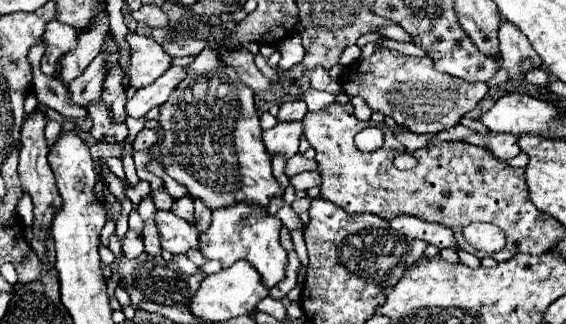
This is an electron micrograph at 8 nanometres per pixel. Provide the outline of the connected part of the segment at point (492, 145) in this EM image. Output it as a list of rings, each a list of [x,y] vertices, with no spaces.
[[[471,135],[469,139],[465,139],[473,145],[485,145],[493,157],[505,161],[505,159],[511,159],[511,157],[517,157],[519,155],[519,145],[517,145],[517,137],[515,135]]]

